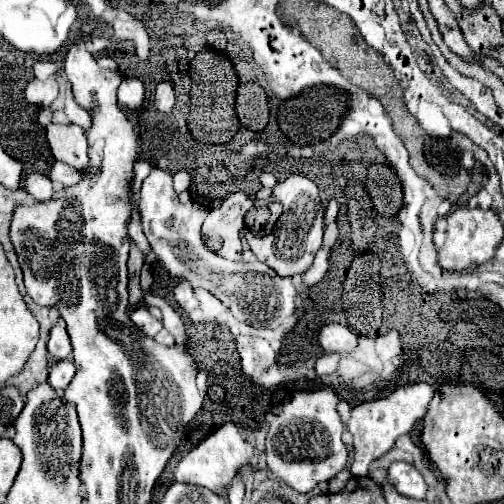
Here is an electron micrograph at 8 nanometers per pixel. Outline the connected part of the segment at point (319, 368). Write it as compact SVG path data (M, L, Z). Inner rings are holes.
M326 353L326 355L322 355L322 357L316 361L316 375L318 375L318 377L332 375L332 369L336 369L338 361L340 361L340 355L338 355L338 353Z

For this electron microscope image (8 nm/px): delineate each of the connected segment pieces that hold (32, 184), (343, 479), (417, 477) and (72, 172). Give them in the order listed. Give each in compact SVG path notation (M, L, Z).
M32 173L32 175L26 175L24 179L24 189L38 201L50 201L54 199L54 187L52 187L52 181L46 177L46 175L40 175L40 173Z
M342 469L334 479L330 479L330 481L328 481L328 483L330 483L330 485L328 485L328 493L338 493L338 491L342 491L350 477L352 477L350 469Z
M396 461L388 469L388 479L396 487L396 491L410 499L424 499L426 495L426 483L420 471L404 461Z
M56 161L52 171L50 171L50 179L54 183L60 183L64 187L72 187L72 185L78 185L80 179L84 177L84 173L80 173L78 169L74 169L72 165L66 165L66 163L60 163Z

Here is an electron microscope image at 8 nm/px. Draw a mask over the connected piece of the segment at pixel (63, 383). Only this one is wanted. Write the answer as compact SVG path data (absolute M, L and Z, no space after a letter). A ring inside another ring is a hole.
M62 359L62 361L56 361L54 365L48 367L48 383L56 389L58 395L62 395L62 391L68 387L68 383L72 381L76 373L76 367L70 359Z

